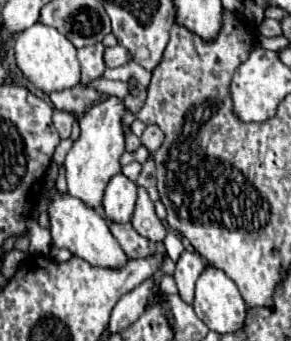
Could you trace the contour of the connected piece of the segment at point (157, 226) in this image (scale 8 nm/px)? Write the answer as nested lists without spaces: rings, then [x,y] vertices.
[[[137,186],[137,204],[135,204],[131,222],[133,222],[133,228],[137,228],[137,232],[141,232],[141,236],[145,236],[157,244],[161,244],[167,234],[163,222],[155,214],[153,202],[143,186]]]

